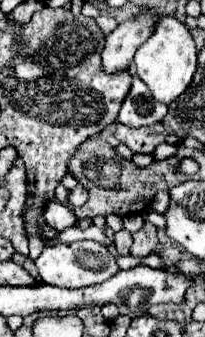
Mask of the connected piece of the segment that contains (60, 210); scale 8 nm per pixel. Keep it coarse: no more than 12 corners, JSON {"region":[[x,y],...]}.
{"region":[[48,201],[44,219],[64,231],[78,217],[66,203]]}

